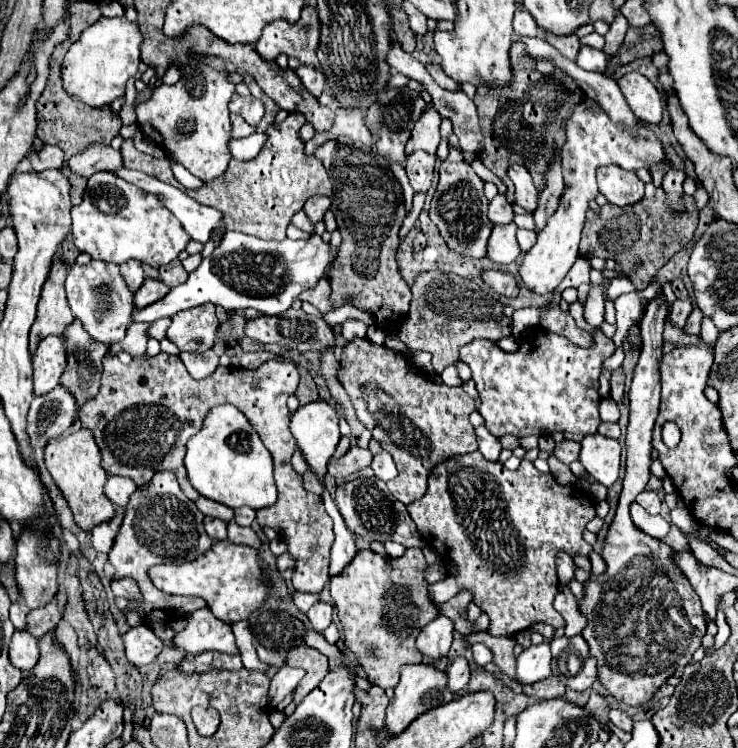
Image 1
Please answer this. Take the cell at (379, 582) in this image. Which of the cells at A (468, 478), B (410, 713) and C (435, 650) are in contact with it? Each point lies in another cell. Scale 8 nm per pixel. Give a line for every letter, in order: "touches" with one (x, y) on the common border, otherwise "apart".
A: touches (429, 594)
B: touches (401, 668)
C: touches (419, 632)

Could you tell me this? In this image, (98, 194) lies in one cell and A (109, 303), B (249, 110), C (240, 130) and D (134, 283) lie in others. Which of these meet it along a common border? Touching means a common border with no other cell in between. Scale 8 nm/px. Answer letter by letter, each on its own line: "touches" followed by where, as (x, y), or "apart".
A: touches (106, 262)
B: apart
C: apart
D: touches (131, 259)

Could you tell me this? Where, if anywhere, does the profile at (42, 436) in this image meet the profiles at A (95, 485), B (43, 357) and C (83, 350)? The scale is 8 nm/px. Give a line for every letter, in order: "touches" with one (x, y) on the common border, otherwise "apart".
A: touches (59, 436)
B: touches (47, 392)
C: touches (71, 395)

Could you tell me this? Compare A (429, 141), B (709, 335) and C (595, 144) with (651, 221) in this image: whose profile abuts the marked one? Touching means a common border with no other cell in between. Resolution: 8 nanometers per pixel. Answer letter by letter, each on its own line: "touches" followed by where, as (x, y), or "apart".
A: apart
B: apart
C: touches (581, 232)

